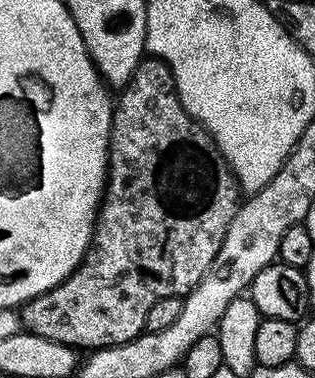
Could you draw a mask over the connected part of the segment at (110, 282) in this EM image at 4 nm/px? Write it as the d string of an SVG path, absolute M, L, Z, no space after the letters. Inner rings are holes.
M146 55L139 62L139 66L135 66L135 74L129 79L129 83L120 89L118 96L121 97L116 97L113 106L113 125L109 131L109 174L105 182L105 194L97 213L97 227L93 229L93 241L90 242L85 257L81 259L81 265L66 280L59 282L59 286L39 294L33 300L28 300L19 309L21 326L24 331L78 350L114 348L131 342L145 331L147 310L151 310L151 306L155 306L155 302L159 302L159 298L168 296L184 298L201 281L203 274L207 274L207 266L211 266L211 262L215 262L215 254L219 254L219 246L223 246L227 226L231 226L231 220L235 218L243 200L242 189L239 187L233 171L229 169L225 155L217 149L217 144L210 138L209 131L191 114L187 114L187 110L181 105L172 71L167 62L157 56Z

